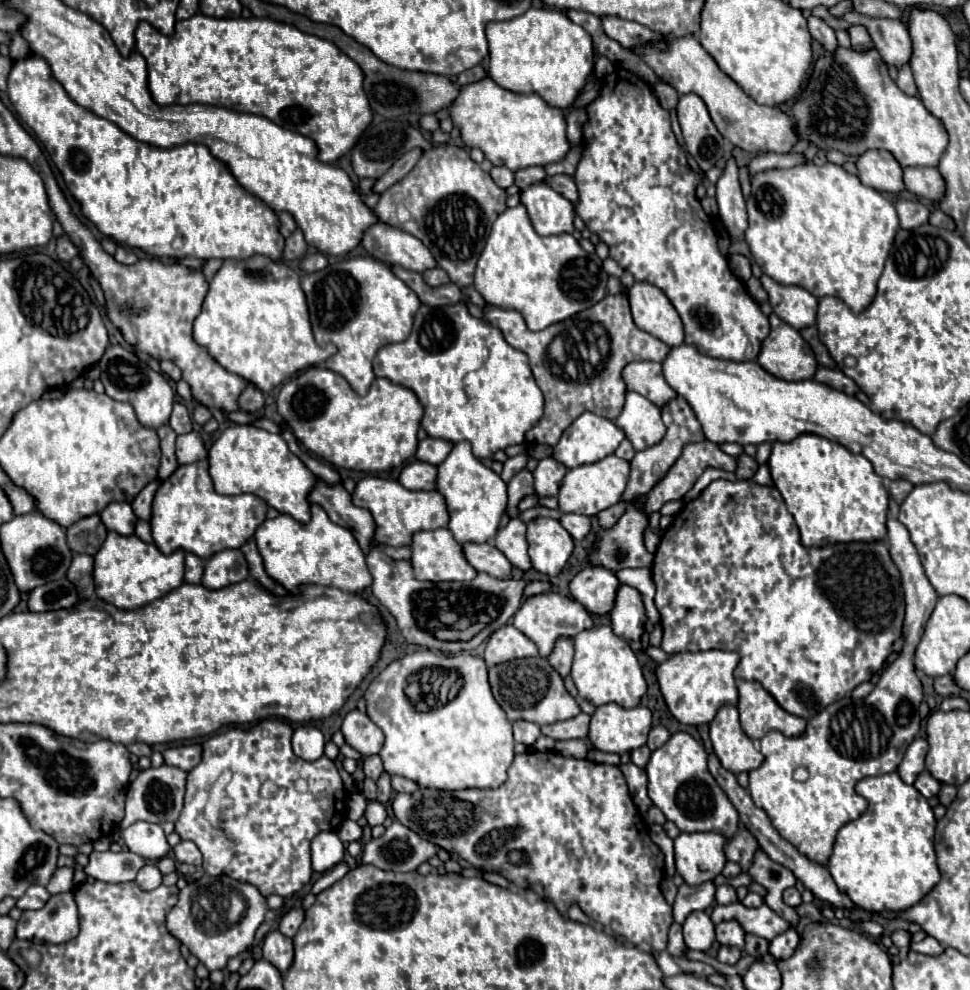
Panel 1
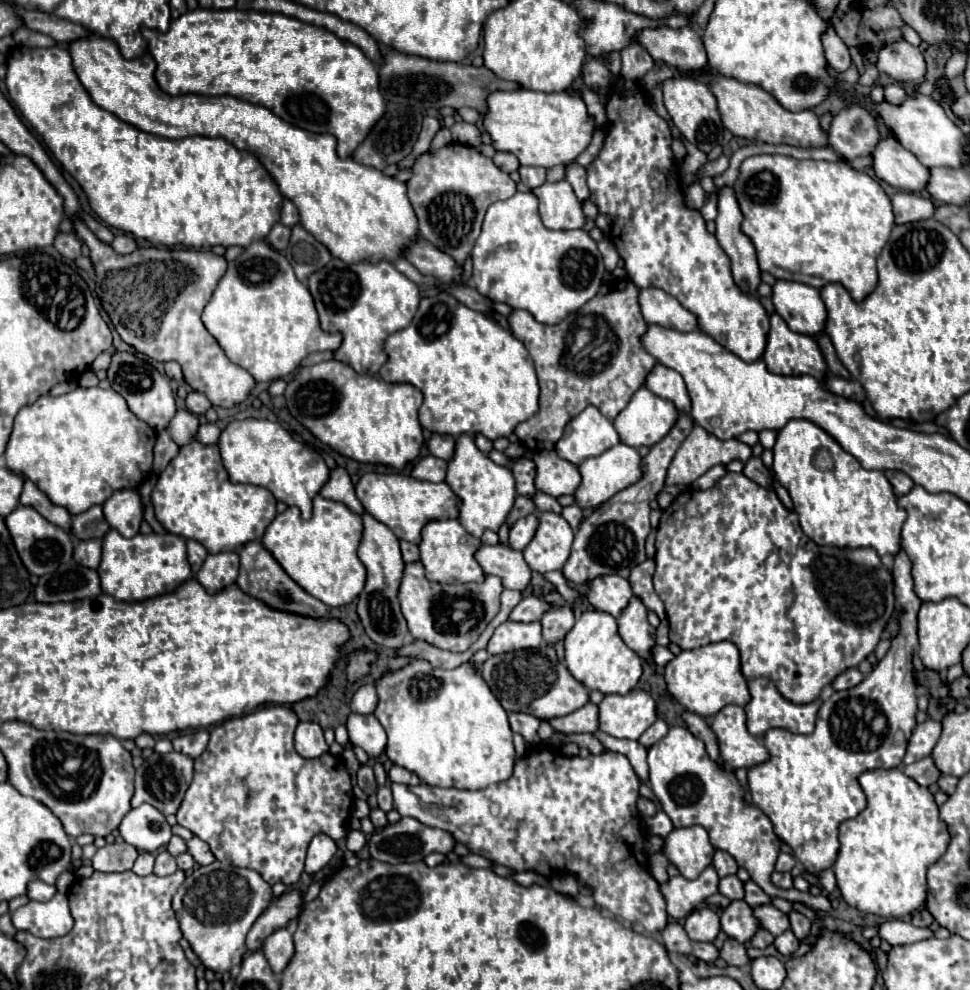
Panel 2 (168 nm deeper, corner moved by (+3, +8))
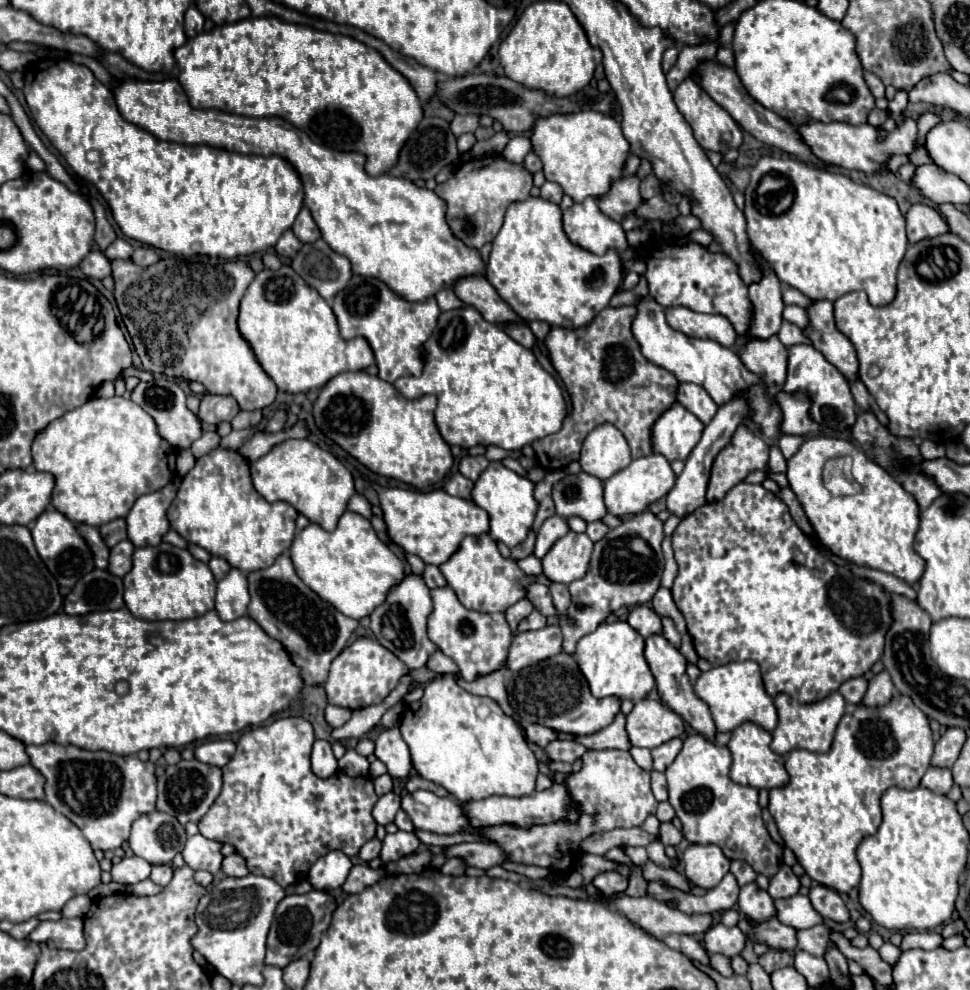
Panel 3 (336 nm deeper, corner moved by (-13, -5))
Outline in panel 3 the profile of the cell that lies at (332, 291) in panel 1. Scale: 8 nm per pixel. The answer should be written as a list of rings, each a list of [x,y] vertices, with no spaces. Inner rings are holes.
[[[354,274],[348,286],[334,296],[332,310],[338,318],[340,336],[344,340],[352,340],[356,336],[368,340],[376,358],[378,378],[394,382],[402,376],[420,376],[420,348],[436,328],[436,320],[440,314],[436,298],[430,296],[424,302],[408,302],[396,292],[392,292],[382,280]]]

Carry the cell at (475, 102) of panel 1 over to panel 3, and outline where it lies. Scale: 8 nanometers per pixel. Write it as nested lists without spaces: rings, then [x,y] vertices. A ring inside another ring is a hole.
[[[602,112],[542,116],[532,126],[530,142],[534,154],[542,160],[546,180],[560,184],[564,194],[568,194],[574,202],[580,202],[588,196],[596,198],[608,192],[610,182],[620,178],[630,148],[622,134],[620,122]]]

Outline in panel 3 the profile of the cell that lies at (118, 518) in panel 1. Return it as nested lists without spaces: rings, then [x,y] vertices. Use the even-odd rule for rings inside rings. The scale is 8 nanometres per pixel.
[[[170,482],[158,492],[140,496],[132,510],[126,516],[128,526],[128,540],[136,548],[146,546],[158,546],[162,542],[162,536],[168,532],[170,524],[166,518],[166,510],[170,508],[178,486]]]

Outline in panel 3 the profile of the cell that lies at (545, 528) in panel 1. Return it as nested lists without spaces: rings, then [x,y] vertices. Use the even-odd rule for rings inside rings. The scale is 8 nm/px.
[[[568,532],[542,558],[544,576],[550,582],[570,584],[586,574],[592,554],[592,540],[586,534]]]

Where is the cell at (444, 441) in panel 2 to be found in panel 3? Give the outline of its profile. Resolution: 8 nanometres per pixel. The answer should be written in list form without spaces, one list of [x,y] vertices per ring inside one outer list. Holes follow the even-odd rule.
[[[464,454],[464,456],[460,458],[458,470],[460,470],[466,478],[476,480],[486,466],[488,466],[488,458],[486,458],[486,456],[470,456],[470,454]]]

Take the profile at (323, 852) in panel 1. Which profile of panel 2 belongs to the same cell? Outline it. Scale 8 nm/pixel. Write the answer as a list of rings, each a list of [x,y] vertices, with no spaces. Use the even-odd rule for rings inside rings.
[[[316,835],[308,847],[304,871],[308,875],[324,871],[328,863],[334,859],[334,855],[336,855],[336,843],[328,835]]]

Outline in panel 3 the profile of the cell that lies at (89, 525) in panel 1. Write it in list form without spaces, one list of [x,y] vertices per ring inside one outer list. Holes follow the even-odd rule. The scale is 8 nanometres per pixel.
[[[116,518],[116,520],[110,520],[110,522],[106,522],[106,524],[100,526],[100,536],[102,536],[102,540],[106,542],[108,548],[116,546],[118,542],[122,542],[126,538],[124,524],[126,524],[124,518]]]

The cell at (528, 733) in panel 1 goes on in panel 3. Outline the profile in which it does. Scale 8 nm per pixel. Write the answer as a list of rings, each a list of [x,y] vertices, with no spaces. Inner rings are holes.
[[[528,724],[526,726],[526,736],[530,742],[538,744],[540,748],[546,748],[552,740],[556,740],[556,732],[546,728],[546,726],[540,726],[540,724]]]

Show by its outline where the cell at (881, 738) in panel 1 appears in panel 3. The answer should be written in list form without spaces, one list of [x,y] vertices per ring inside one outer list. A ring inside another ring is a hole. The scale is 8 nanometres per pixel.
[[[900,694],[884,706],[856,706],[854,712],[844,714],[828,754],[800,748],[786,754],[790,782],[770,790],[768,810],[784,846],[794,852],[812,880],[836,892],[850,892],[858,886],[856,846],[882,822],[882,792],[890,786],[916,788],[930,766],[932,748],[928,716],[914,706],[910,696]]]

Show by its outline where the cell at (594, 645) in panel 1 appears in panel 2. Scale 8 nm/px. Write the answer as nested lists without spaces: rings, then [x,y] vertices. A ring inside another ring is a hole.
[[[586,611],[574,623],[574,627],[564,637],[566,643],[566,667],[588,689],[598,689],[602,693],[626,695],[636,687],[642,675],[640,657],[622,641],[618,635],[618,623],[610,613],[604,611]]]

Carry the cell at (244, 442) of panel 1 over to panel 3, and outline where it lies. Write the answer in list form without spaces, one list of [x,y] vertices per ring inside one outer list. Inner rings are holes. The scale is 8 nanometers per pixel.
[[[288,438],[276,444],[266,456],[250,462],[250,476],[262,498],[268,502],[284,500],[292,504],[300,514],[304,514],[310,522],[320,524],[324,530],[336,528],[338,518],[344,514],[346,504],[354,494],[352,474],[340,464],[338,458],[310,440]],[[330,476],[336,476],[336,480],[332,482]]]

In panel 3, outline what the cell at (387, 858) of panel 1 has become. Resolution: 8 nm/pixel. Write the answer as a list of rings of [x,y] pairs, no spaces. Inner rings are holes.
[[[462,842],[462,844],[454,844],[454,846],[446,846],[444,848],[444,856],[446,858],[462,858],[466,862],[466,866],[474,866],[474,868],[492,868],[496,864],[500,864],[506,856],[504,852],[500,852],[500,848],[496,848],[496,844],[488,844],[488,842]]]

